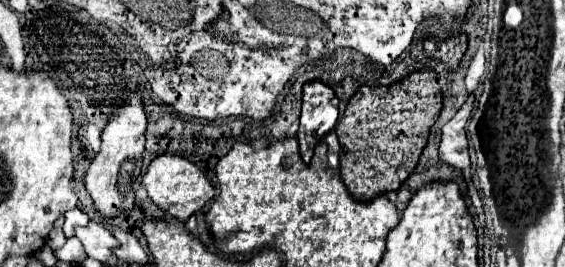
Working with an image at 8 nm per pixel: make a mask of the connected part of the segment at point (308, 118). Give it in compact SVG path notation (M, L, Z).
M310 81L304 85L302 97L302 115L300 115L300 153L308 163L312 159L314 147L320 139L334 129L338 121L338 97L336 93L322 81Z

